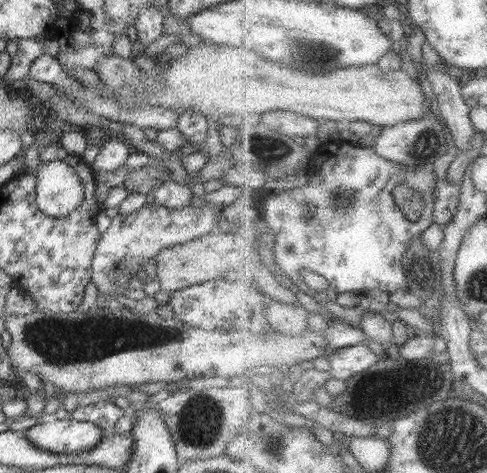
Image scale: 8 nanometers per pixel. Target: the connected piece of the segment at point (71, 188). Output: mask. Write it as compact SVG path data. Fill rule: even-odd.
M33 144L27 150L23 151L21 156L21 168L15 172L12 178L18 176L32 176L35 182L35 202L45 216L51 218L62 218L71 214L71 212L83 203L84 186L77 176L75 169L71 168L62 160L52 162L42 162L39 160L38 144Z

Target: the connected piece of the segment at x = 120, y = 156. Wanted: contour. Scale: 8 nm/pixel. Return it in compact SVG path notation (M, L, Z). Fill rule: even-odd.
M110 136L101 141L99 148L99 154L90 167L93 172L114 172L125 167L126 160L134 151L124 140Z

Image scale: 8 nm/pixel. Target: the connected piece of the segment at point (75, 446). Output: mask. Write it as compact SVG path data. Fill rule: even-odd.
M57 419L41 422L24 432L29 442L50 454L82 454L102 443L103 428L76 419Z

